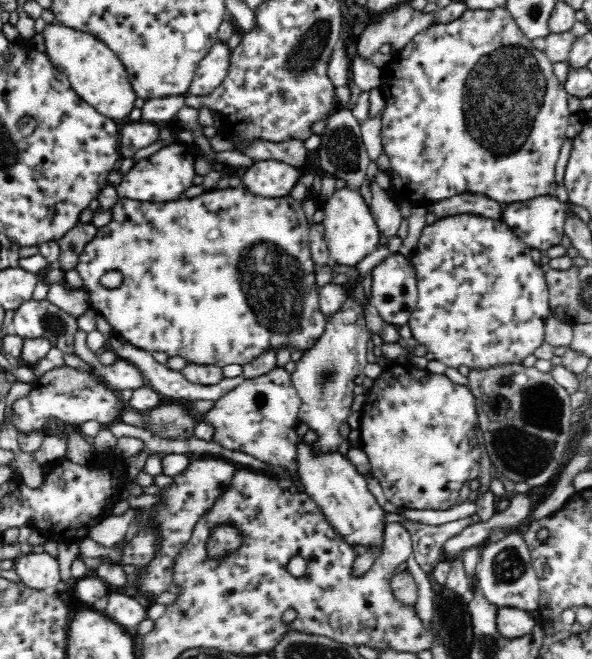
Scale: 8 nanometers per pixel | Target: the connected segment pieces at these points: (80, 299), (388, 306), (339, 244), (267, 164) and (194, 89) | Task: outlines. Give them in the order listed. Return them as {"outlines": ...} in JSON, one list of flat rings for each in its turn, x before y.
{"outlines":[[[47,263,42,270,36,273,38,281,42,281,48,286,47,300,54,304,54,306,61,308,62,311,66,311,68,315,75,319,88,314,90,309,94,310,93,300,90,298,90,294,83,290,83,288,76,290,72,290,72,288,65,289,60,283,51,281,51,272,54,268,54,265]],[[398,251,392,252,371,270,372,282,369,304,379,310,380,316,390,324,403,325,408,323,411,312,419,300,417,274,409,257]],[[349,185,338,188,319,207,324,212,321,223,324,225,324,236,329,253,339,264,354,266,356,262,360,262,366,254,370,254,376,246,380,245,381,234,377,222,358,188,352,188]],[[276,160,255,161,251,167,240,171,241,182,248,192,264,198,282,198,290,195,301,175,302,172,298,169]],[[219,41,214,44,208,54,197,64,190,93,198,96,212,93,227,76,231,59,232,51,228,42]]]}

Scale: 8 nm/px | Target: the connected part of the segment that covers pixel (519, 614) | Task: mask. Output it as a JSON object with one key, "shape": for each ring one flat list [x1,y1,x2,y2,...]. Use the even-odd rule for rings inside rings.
{"shape":[[498,608,494,616,498,635,506,641,530,635,532,628,536,625,531,612,519,608]]}

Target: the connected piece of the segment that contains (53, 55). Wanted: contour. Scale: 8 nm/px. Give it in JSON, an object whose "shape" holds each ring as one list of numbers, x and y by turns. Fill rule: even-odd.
{"shape":[[56,20,46,24,41,33,46,47,44,54,56,70,67,76,73,90,80,97,104,116,115,120,129,116,136,95,128,81,124,63,104,42,86,30,72,29]]}

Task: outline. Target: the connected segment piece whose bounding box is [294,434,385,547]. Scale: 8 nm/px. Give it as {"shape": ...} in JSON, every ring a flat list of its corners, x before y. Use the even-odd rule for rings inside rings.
{"shape":[[297,434,294,443,294,467,299,482,303,485,303,491,319,504,332,526,342,535,348,535,348,539,356,544,365,544,368,547,382,544,385,527,383,509,368,490,364,475,358,472,347,455,344,456,338,450,321,450,315,443,304,442,303,437,298,437]]}

